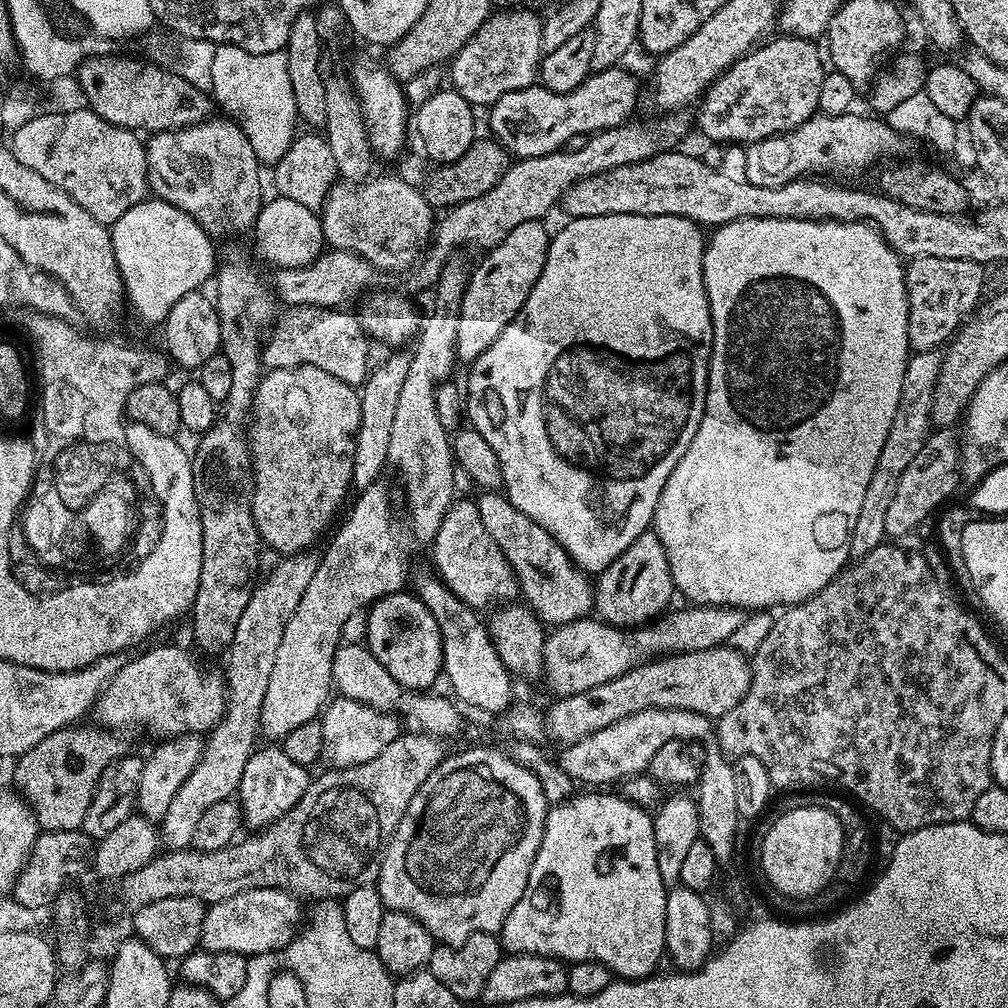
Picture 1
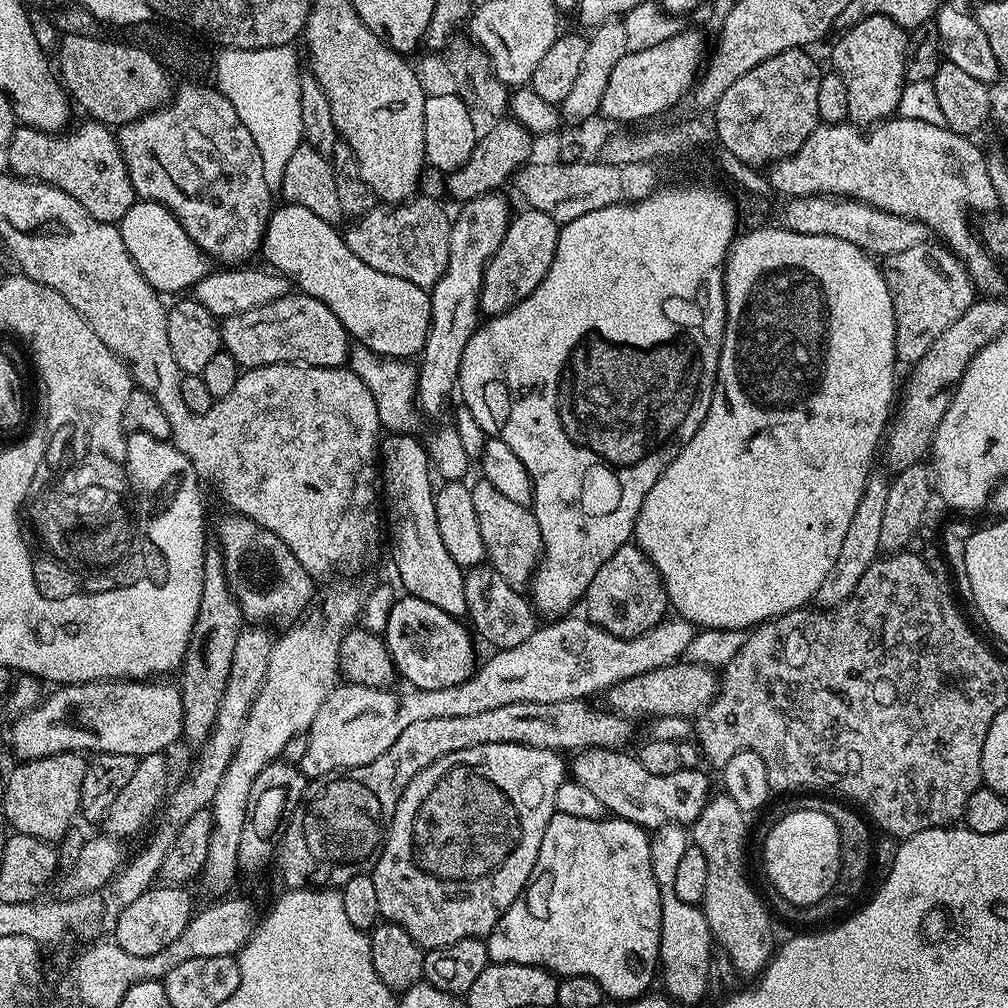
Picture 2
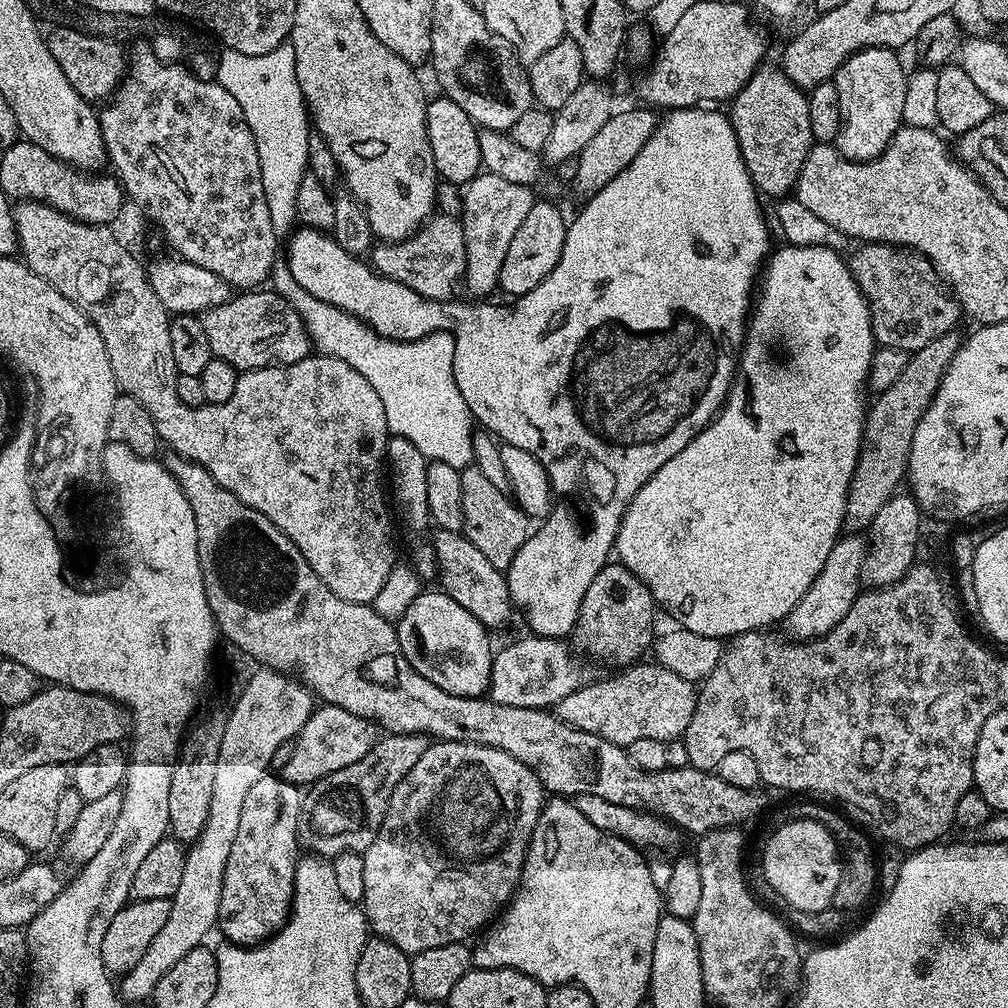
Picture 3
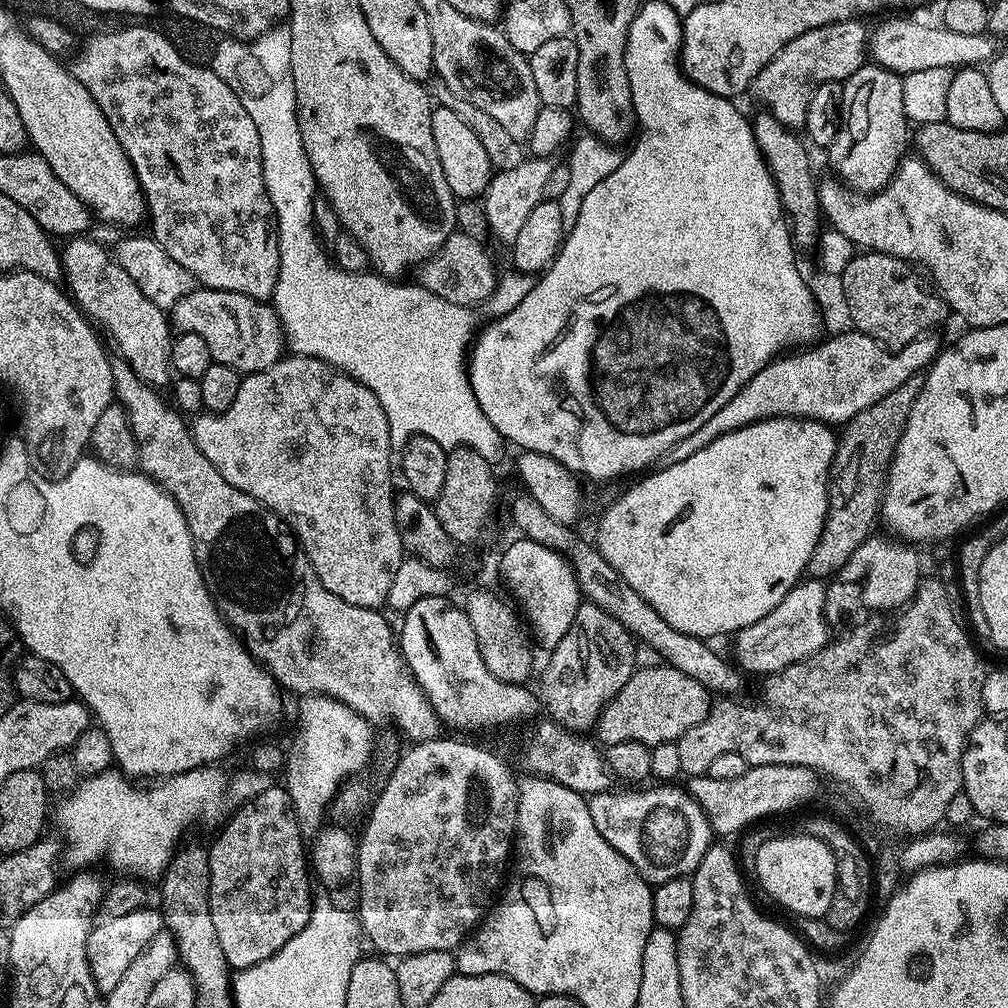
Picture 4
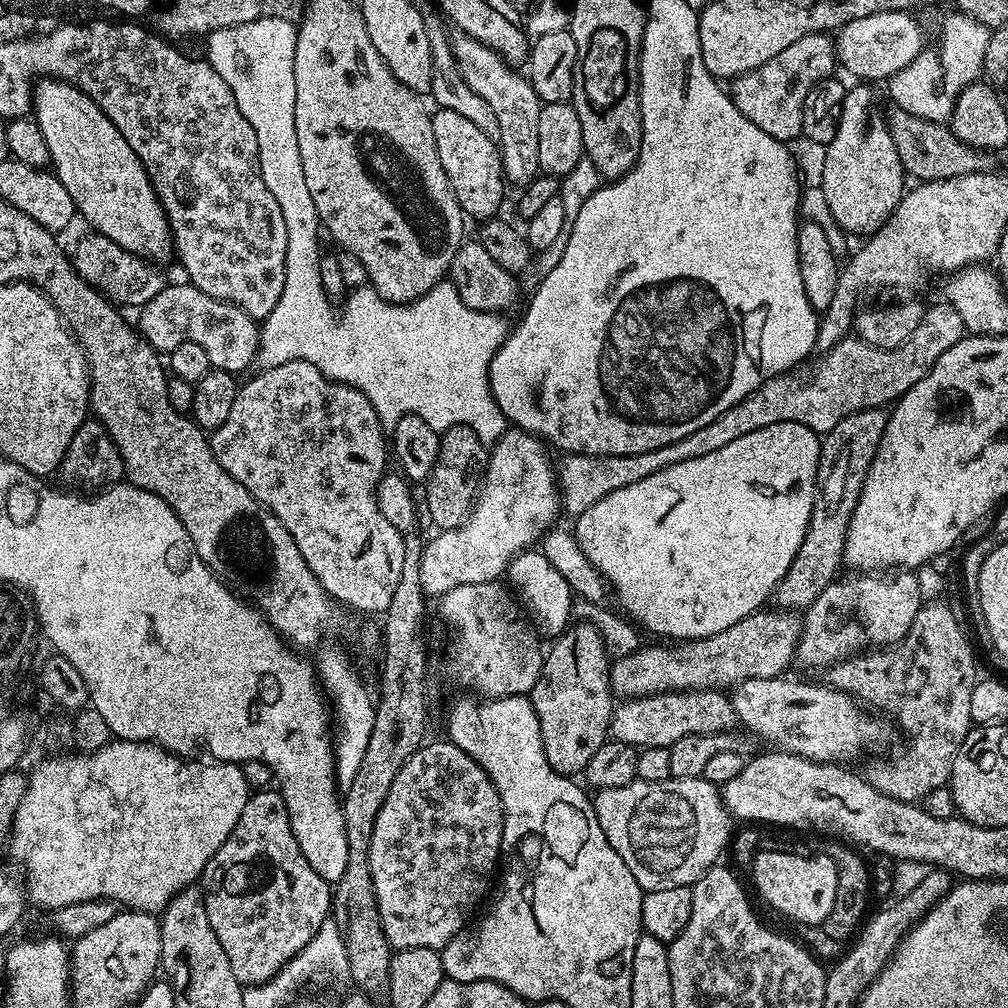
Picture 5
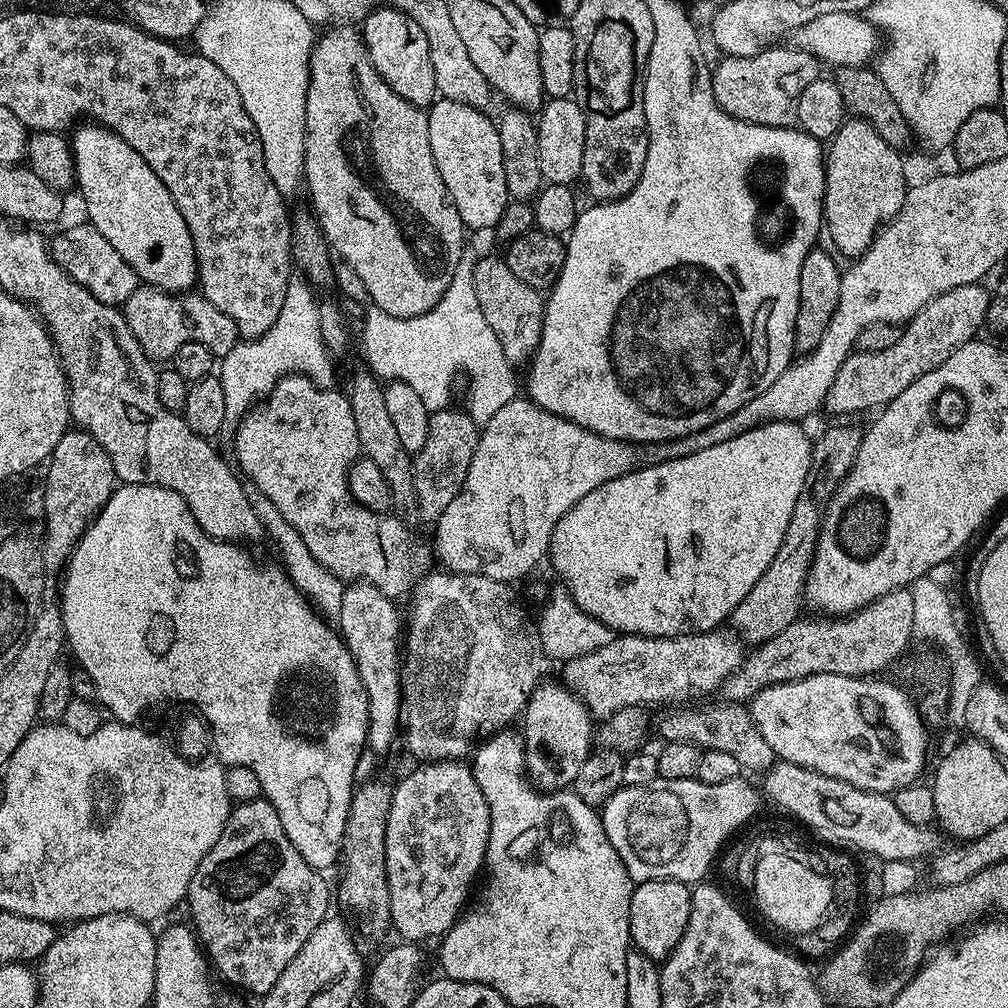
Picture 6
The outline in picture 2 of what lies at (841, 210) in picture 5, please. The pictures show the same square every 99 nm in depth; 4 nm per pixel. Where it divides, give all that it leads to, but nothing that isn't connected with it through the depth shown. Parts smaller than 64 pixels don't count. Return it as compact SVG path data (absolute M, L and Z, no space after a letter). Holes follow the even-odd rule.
M867 16L856 24L851 24L847 30L839 33L836 45L832 48L831 67L842 78L846 85L846 102L850 105L848 120L855 127L864 130L875 126L897 115L902 90L905 86L904 71L906 70L906 54L908 53L909 33L901 24L895 24L885 16Z

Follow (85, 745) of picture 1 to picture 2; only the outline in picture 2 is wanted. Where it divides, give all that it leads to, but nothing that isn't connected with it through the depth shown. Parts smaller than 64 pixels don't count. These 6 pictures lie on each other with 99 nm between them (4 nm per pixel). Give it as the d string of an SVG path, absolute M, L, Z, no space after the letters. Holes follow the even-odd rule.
M63 752L15 765L4 788L4 816L13 833L60 842L80 816L82 778L86 778L88 760L78 752Z

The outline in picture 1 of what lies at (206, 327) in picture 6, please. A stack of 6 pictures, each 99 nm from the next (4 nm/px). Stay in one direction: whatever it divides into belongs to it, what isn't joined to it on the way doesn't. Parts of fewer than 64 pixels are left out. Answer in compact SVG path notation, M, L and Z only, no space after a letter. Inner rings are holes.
M288 306L277 315L265 341L265 369L297 368L303 364L318 366L318 370L326 370L326 374L334 374L334 378L342 378L342 382L353 386L363 385L369 374L368 344L370 337L360 324L359 315L352 316L348 310L340 308L315 308L314 306Z

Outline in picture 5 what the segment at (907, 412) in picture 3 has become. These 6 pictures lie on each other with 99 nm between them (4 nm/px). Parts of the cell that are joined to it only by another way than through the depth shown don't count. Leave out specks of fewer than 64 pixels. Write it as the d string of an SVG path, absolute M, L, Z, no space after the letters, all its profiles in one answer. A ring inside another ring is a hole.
M867 408L842 418L842 422L834 426L834 430L823 433L814 506L806 538L798 554L794 554L790 570L786 570L774 593L774 600L780 603L777 605L781 609L807 610L814 598L818 598L818 594L822 594L822 590L826 590L826 586L830 586L832 581L837 579L841 571L839 568L844 564L846 530L850 526L854 506L858 506L858 498L870 470L870 462L874 462L874 454L878 450L887 422L888 412L884 408Z

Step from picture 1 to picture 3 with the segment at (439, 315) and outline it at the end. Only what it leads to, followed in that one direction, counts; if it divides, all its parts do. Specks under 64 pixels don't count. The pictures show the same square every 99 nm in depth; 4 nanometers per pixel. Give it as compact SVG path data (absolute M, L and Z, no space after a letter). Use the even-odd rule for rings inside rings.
M481 171L480 175L463 185L464 245L466 246L466 266L462 277L463 287L468 287L469 297L488 298L497 291L502 262L506 262L506 253L518 226L530 214L530 206L534 206L537 197L532 196L533 189L527 184L506 182L506 178L498 178L498 174Z

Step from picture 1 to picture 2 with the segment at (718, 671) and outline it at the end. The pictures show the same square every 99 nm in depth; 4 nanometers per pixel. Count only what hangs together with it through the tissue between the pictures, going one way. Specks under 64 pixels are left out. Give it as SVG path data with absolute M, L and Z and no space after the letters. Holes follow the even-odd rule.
M677 662L618 682L613 688L608 689L606 699L607 707L618 716L699 718L716 701L717 691L718 676L713 669L707 668L705 664Z

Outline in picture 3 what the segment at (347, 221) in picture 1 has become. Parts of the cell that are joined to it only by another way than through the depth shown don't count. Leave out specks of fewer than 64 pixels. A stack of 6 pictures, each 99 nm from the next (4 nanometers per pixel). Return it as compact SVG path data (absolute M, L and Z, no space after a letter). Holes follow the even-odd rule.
M433 214L414 235L404 240L377 243L371 249L370 263L380 275L402 282L404 288L414 290L422 298L451 301L452 287L461 283L466 266L463 223L455 216Z

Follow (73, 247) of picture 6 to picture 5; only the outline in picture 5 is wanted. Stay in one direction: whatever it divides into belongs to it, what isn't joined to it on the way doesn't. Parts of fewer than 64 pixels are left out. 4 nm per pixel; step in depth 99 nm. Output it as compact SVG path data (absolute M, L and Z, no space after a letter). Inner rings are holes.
M99 234L91 235L84 236L77 242L76 249L71 249L70 259L80 277L93 288L100 289L109 300L120 306L133 304L133 309L139 310L165 288L166 279L156 269L159 267L155 263L130 254L130 250L122 250L122 246L110 238Z

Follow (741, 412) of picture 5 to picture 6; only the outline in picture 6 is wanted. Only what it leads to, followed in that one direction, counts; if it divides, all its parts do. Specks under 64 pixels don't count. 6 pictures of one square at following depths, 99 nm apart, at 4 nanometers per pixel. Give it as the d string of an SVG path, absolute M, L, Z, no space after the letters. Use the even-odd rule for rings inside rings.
M983 283L954 286L954 290L946 290L946 294L934 298L934 302L927 304L917 316L913 316L903 325L898 342L894 342L894 346L888 347L887 350L853 351L849 354L846 362L842 362L842 370L838 370L838 378L834 378L834 386L830 386L828 391L827 411L832 411L836 418L848 418L851 417L848 416L851 412L864 412L867 408L879 410L894 398L898 398L898 394L902 394L902 390L906 390L910 382L918 382L922 374L930 374L930 370L942 366L942 362L946 362L946 358L950 358L950 354L954 354L958 346L977 339L981 335L980 327L983 329L988 319L990 292L984 287Z

